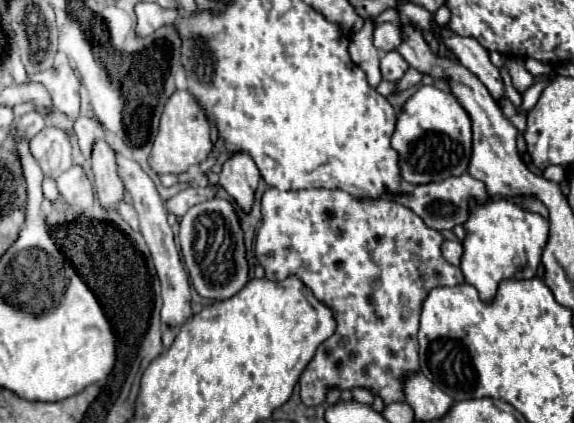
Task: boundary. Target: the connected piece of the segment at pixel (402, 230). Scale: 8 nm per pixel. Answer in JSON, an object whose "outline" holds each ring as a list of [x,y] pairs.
{"outline":[[[269,188],[261,198],[261,214],[263,222],[257,230],[255,256],[265,266],[265,276],[283,280],[295,274],[319,300],[335,308],[337,330],[317,348],[317,354],[299,380],[303,404],[323,404],[331,388],[365,388],[379,396],[385,406],[391,402],[405,402],[403,376],[407,372],[419,372],[417,330],[421,306],[433,288],[459,286],[465,282],[463,272],[451,266],[441,254],[445,242],[443,234],[429,228],[411,208],[395,200],[379,198],[379,202],[359,202],[343,190],[281,192]]]}

